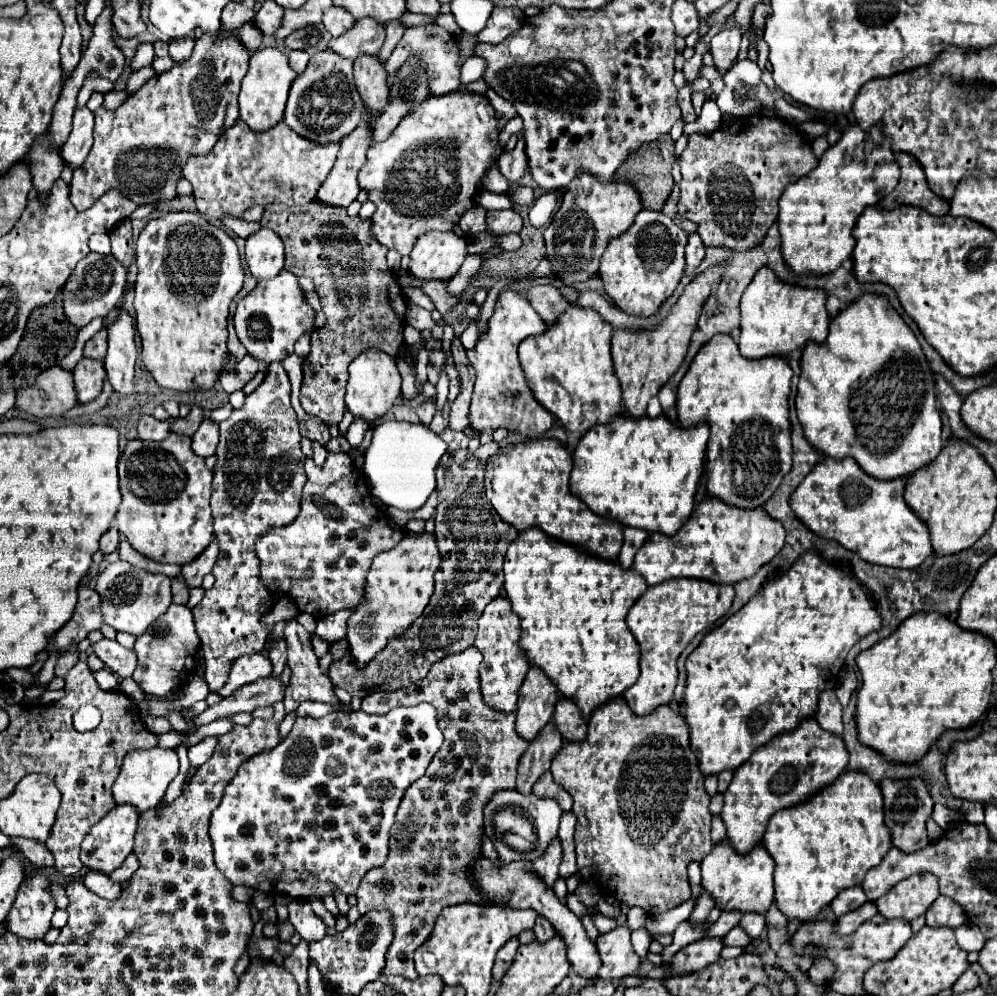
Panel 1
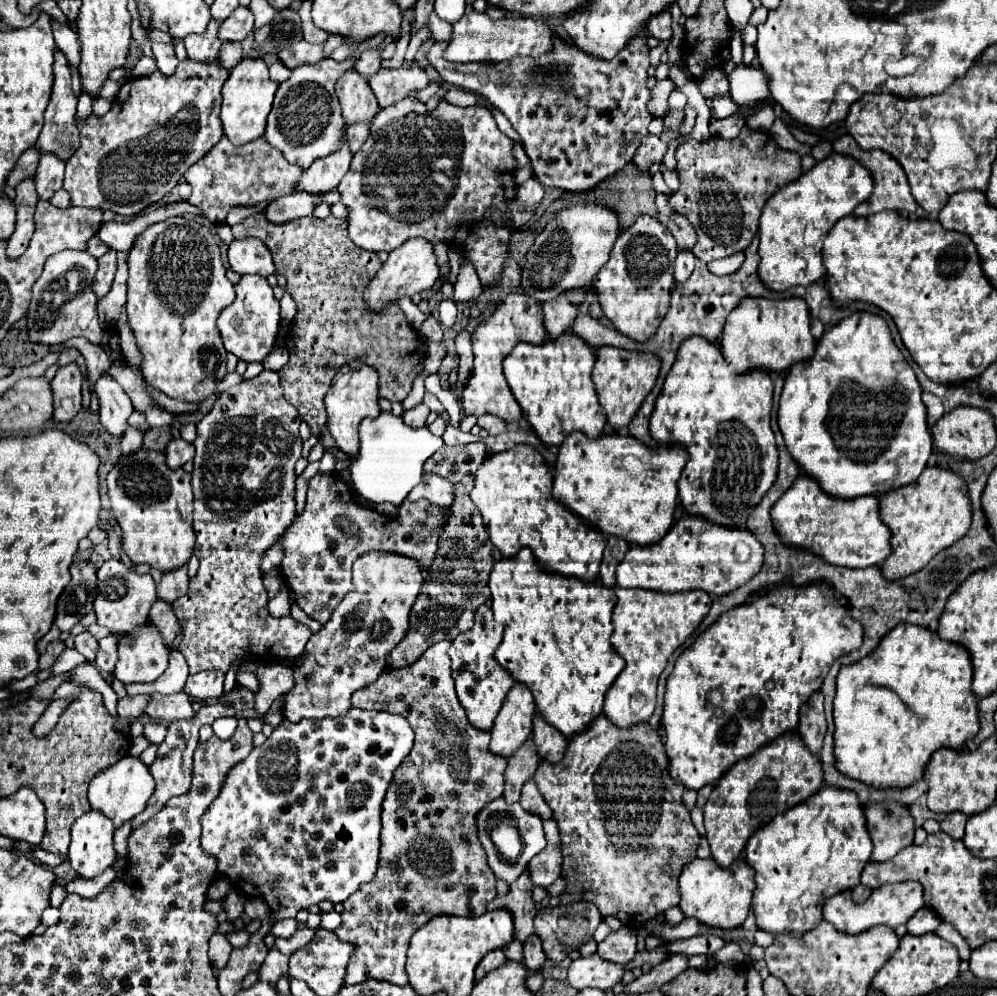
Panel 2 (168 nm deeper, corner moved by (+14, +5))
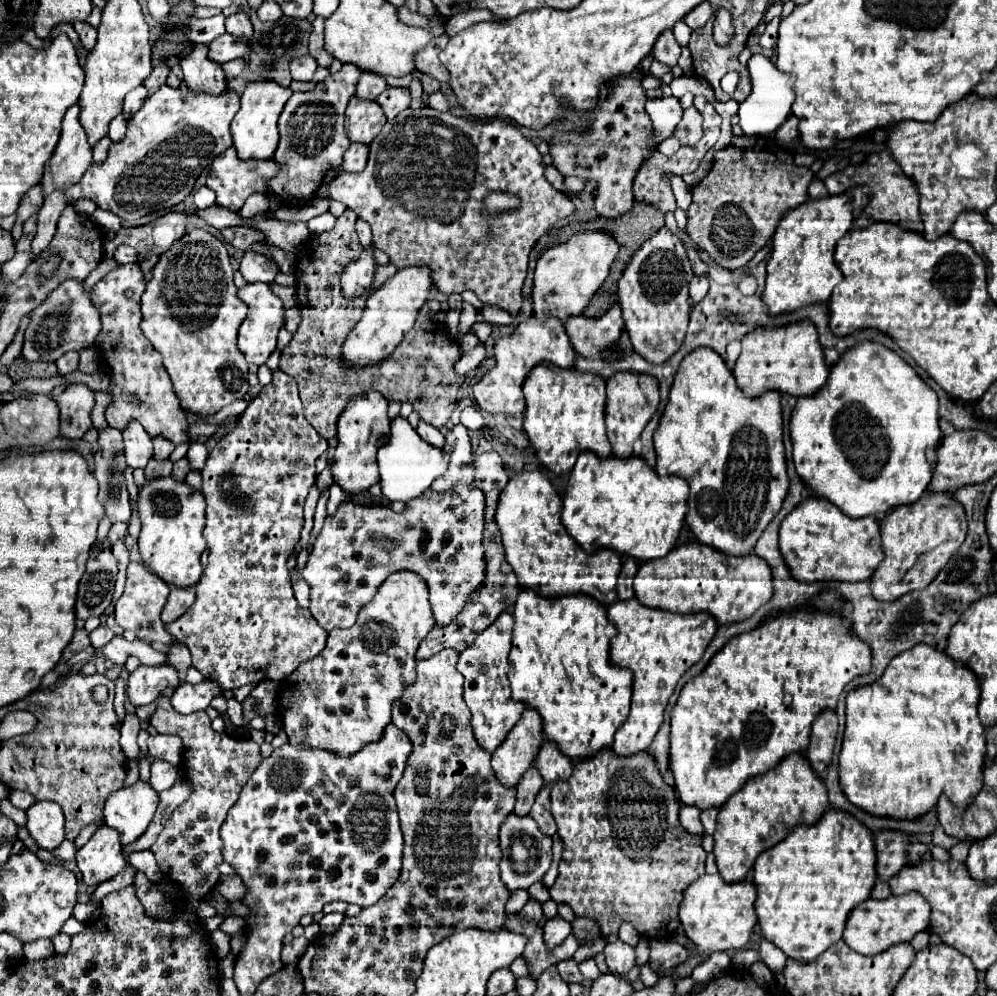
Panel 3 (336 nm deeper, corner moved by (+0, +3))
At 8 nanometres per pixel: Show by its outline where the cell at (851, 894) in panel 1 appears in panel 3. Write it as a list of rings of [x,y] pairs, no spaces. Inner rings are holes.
[[[916,892],[906,894],[906,896],[892,894],[886,900],[870,898],[864,904],[860,904],[848,918],[846,928],[844,928],[844,942],[858,954],[874,956],[874,954],[888,950],[894,944],[910,942],[914,934],[928,928],[928,920],[930,920],[928,902],[924,902],[924,898],[918,896]]]

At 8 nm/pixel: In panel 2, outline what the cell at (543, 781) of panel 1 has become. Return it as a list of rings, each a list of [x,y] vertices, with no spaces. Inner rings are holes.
[[[534,780],[526,782],[524,788],[522,788],[522,796],[520,796],[520,804],[526,812],[532,812],[532,814],[538,814],[542,816],[544,820],[552,818],[552,810],[550,806],[546,804],[546,800],[542,800],[542,794],[538,790],[538,786],[534,784]]]

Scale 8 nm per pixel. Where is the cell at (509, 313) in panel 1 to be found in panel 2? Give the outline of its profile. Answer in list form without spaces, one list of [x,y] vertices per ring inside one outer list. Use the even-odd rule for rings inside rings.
[[[510,292],[504,302],[496,306],[496,310],[476,326],[472,334],[474,344],[474,368],[472,374],[464,386],[462,392],[462,408],[464,414],[482,416],[482,414],[494,414],[502,418],[504,422],[520,422],[524,418],[520,404],[516,402],[512,390],[506,384],[506,378],[502,374],[502,360],[510,350],[516,346],[516,342],[544,342],[546,330],[542,326],[542,312],[538,310],[538,302],[530,298],[524,292]]]

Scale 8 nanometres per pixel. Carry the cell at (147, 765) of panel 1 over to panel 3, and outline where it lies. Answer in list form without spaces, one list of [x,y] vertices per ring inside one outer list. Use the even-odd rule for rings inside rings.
[[[138,780],[134,786],[120,788],[106,800],[104,824],[114,828],[120,834],[120,842],[126,846],[146,832],[156,808],[158,792]]]

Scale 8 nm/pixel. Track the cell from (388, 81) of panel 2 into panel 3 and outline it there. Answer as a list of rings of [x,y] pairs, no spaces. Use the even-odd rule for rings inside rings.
[[[386,88],[376,102],[380,102],[380,106],[384,108],[386,120],[394,120],[402,110],[408,108],[410,94],[408,88]]]

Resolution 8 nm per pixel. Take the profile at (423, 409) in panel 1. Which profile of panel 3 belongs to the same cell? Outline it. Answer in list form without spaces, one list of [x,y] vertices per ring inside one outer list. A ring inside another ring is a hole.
[[[420,422],[416,432],[420,434],[420,438],[422,438],[424,442],[432,444],[434,448],[442,448],[442,446],[444,446],[444,436],[440,434],[440,430],[438,430],[438,428],[434,428],[434,426],[426,424],[426,422]]]

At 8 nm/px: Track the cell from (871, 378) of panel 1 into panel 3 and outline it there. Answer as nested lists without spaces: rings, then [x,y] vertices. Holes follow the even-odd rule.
[[[866,340],[866,342],[860,342],[858,346],[854,346],[852,350],[844,352],[840,356],[838,364],[834,364],[830,368],[828,382],[824,384],[824,388],[820,392],[816,392],[814,396],[800,398],[796,402],[796,408],[792,410],[792,420],[790,420],[790,436],[792,436],[792,448],[794,448],[792,454],[794,454],[796,472],[802,478],[802,482],[818,498],[824,498],[824,500],[832,502],[834,506],[838,506],[850,518],[878,516],[878,514],[884,514],[884,512],[888,512],[892,508],[898,508],[898,506],[904,506],[904,504],[912,504],[926,492],[926,488],[930,484],[930,478],[932,478],[932,472],[936,468],[936,448],[940,446],[940,440],[942,440],[942,432],[938,428],[938,398],[936,398],[936,392],[896,352],[884,348],[882,344],[874,344],[874,342]]]

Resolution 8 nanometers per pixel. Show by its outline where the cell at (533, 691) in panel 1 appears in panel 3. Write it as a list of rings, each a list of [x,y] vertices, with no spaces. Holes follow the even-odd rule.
[[[526,708],[504,744],[492,752],[492,768],[500,784],[516,786],[528,766],[534,764],[542,742],[542,720],[538,712]]]

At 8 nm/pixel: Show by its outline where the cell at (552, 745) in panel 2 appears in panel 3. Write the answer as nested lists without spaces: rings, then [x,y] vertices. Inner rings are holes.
[[[550,742],[542,744],[534,766],[538,768],[544,784],[554,784],[556,780],[568,780],[568,776],[572,774],[572,760],[562,752],[558,752],[556,744]]]

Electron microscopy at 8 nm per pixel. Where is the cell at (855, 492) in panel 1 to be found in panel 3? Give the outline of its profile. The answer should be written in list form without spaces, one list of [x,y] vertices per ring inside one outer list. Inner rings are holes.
[[[810,496],[802,504],[798,504],[780,526],[780,554],[788,564],[788,570],[796,580],[816,582],[816,580],[846,580],[846,582],[860,582],[870,580],[876,566],[884,560],[884,552],[880,548],[880,526],[876,518],[850,518],[842,514],[836,506],[832,506],[824,498]]]

